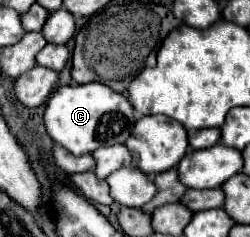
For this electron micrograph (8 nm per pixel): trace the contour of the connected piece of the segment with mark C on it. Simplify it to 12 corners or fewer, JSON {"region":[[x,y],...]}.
{"region":[[108,85],[50,95],[48,135],[74,155],[132,135],[136,111]]}

